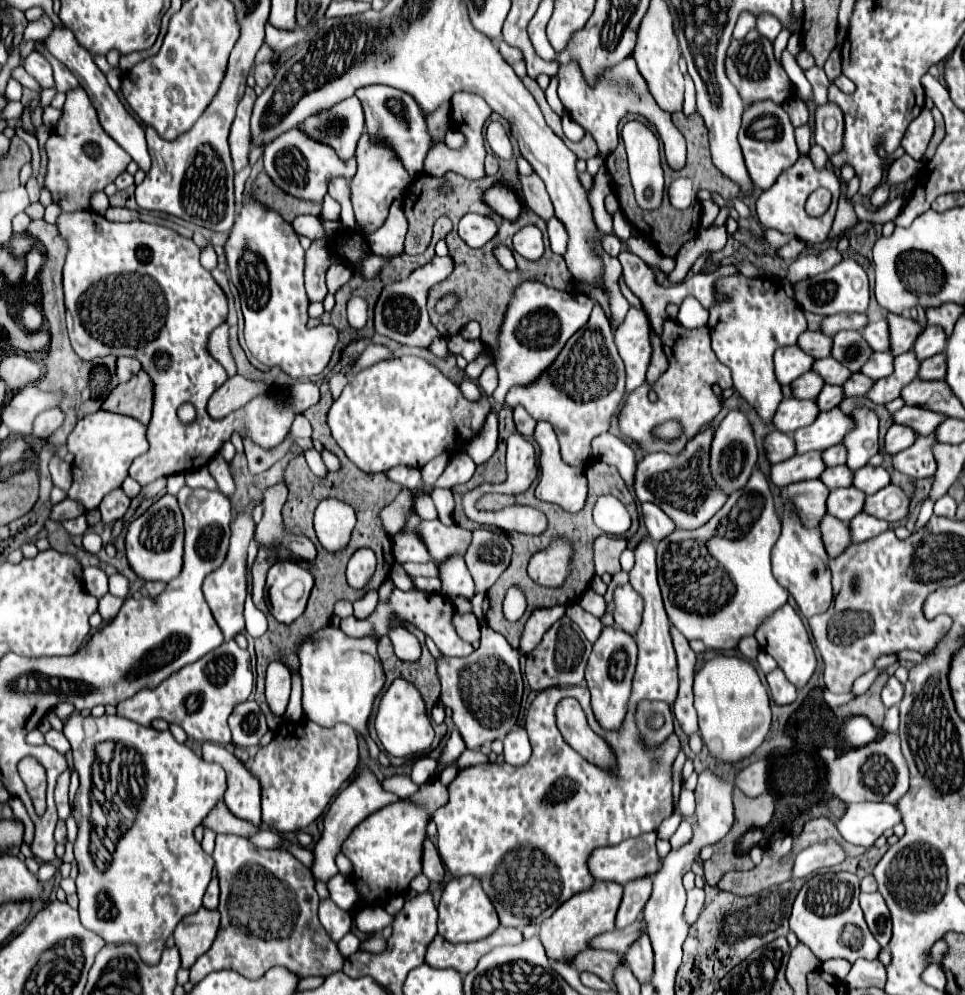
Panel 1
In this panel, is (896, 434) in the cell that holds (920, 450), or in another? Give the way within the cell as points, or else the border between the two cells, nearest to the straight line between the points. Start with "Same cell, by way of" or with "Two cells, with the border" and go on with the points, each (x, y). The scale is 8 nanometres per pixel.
Two cells, with the border (893, 455), (895, 455), (895, 453), (900, 453), (901, 451), (908, 449), (915, 442), (916, 436)

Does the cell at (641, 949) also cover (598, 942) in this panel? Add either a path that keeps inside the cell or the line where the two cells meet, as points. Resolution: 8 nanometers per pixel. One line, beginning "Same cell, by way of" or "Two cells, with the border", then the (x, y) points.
Two cells, with the border (622, 956), (627, 952), (627, 949), (629, 949), (629, 947), (632, 945), (632, 942), (636, 941), (636, 938), (638, 938), (640, 932), (645, 929)

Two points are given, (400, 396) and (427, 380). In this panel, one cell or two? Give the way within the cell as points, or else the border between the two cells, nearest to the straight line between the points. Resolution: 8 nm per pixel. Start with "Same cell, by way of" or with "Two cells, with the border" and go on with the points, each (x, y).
Same cell, by way of (415, 387)

